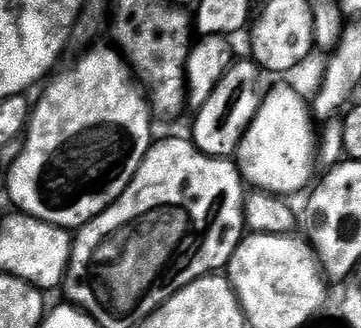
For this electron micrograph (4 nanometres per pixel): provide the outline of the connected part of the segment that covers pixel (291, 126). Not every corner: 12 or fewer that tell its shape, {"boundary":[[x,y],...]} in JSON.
{"boundary":[[264,94],[235,156],[260,192],[308,188],[317,159],[310,104]]}

